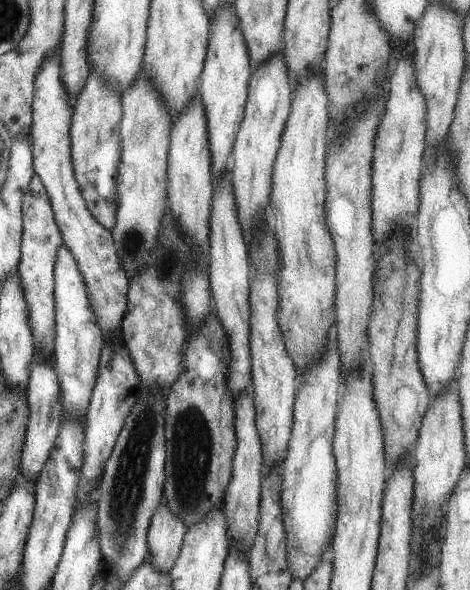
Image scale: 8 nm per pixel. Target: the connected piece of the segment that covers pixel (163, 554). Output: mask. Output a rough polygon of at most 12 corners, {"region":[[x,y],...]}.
{"region":[[161,497],[146,532],[148,561],[169,574],[185,529]]}

